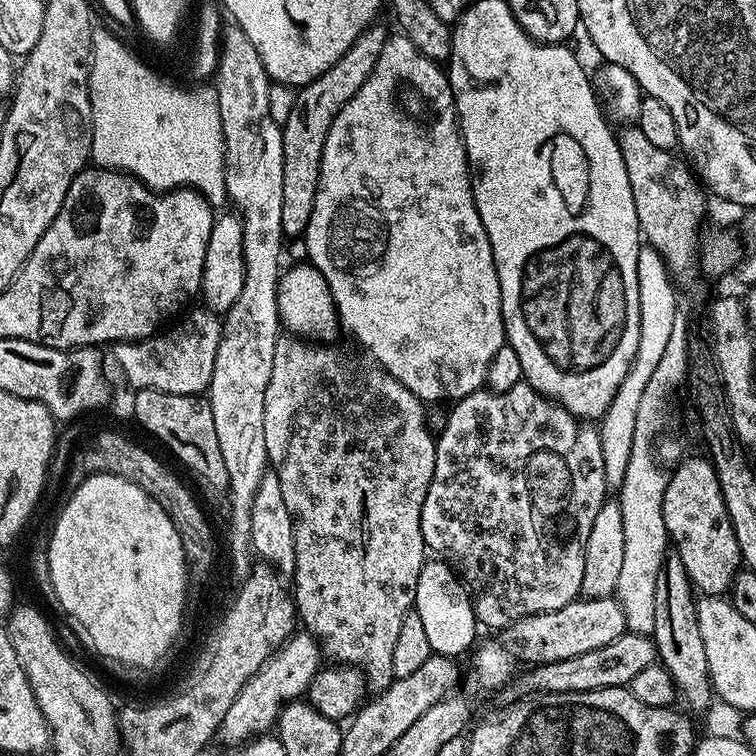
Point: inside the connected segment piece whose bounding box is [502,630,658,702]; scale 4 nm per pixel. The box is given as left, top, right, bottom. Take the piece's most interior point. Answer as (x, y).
(613, 666)

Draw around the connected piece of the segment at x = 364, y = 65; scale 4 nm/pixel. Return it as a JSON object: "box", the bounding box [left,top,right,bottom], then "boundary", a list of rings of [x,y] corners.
{"box":[282,22,389,238],"boundary":[[[380,22],[373,23],[372,27],[367,28],[352,43],[346,50],[346,54],[342,54],[342,58],[338,58],[338,62],[334,62],[334,66],[330,66],[330,70],[326,70],[326,74],[314,78],[296,92],[294,110],[290,110],[290,118],[286,118],[286,122],[282,126],[282,230],[285,237],[300,238],[307,230],[310,214],[314,210],[314,194],[318,194],[318,178],[322,170],[322,150],[326,146],[326,134],[330,134],[330,126],[334,122],[338,110],[342,110],[342,106],[346,106],[346,102],[350,102],[350,98],[354,98],[354,94],[358,94],[362,82],[366,82],[366,78],[370,78],[374,66],[378,66],[378,58],[382,58],[382,46],[386,46],[389,35],[389,29],[384,29]]]}

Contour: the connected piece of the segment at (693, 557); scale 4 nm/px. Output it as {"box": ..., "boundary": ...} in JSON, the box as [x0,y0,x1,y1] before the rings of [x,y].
{"box":[662,455,742,596],"boundary":[[[703,455],[690,456],[681,459],[671,469],[662,498],[662,517],[665,518],[665,528],[674,545],[674,551],[682,558],[682,566],[686,566],[686,574],[692,580],[693,589],[704,596],[724,596],[731,589],[732,579],[742,568],[738,538],[734,538],[734,526],[730,522],[730,514],[726,510],[726,502],[720,489],[720,479],[711,459]]]}

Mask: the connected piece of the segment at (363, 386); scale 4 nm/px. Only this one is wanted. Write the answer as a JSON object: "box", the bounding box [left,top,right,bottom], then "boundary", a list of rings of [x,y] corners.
{"box":[264,334,436,690],"boundary":[[[295,334],[280,335],[274,346],[274,370],[270,370],[270,386],[266,386],[264,424],[272,434],[292,432],[292,437],[284,444],[280,465],[275,465],[274,471],[282,486],[282,502],[286,502],[286,510],[290,510],[294,530],[294,603],[299,623],[319,640],[323,655],[332,659],[329,661],[360,669],[367,683],[371,687],[373,684],[373,689],[383,690],[390,687],[394,679],[394,645],[402,631],[402,618],[406,618],[406,614],[413,611],[418,590],[418,574],[422,574],[422,566],[426,563],[426,549],[422,538],[422,502],[426,502],[426,490],[434,474],[436,436],[428,429],[428,416],[424,413],[425,401],[419,400],[411,390],[402,386],[402,382],[398,382],[398,378],[394,378],[379,364],[367,359],[359,360],[340,348],[332,347],[336,346],[313,342]]]}

